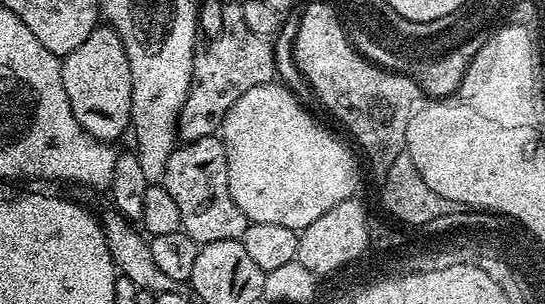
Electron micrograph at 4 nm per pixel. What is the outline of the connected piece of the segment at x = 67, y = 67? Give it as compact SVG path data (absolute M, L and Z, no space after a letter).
M99 25L84 41L84 45L76 45L72 53L62 59L62 84L64 93L68 93L68 101L72 105L72 113L76 121L80 121L80 129L101 143L113 144L122 134L132 127L132 69L128 65L128 53L124 53L124 45L118 32L109 25Z

